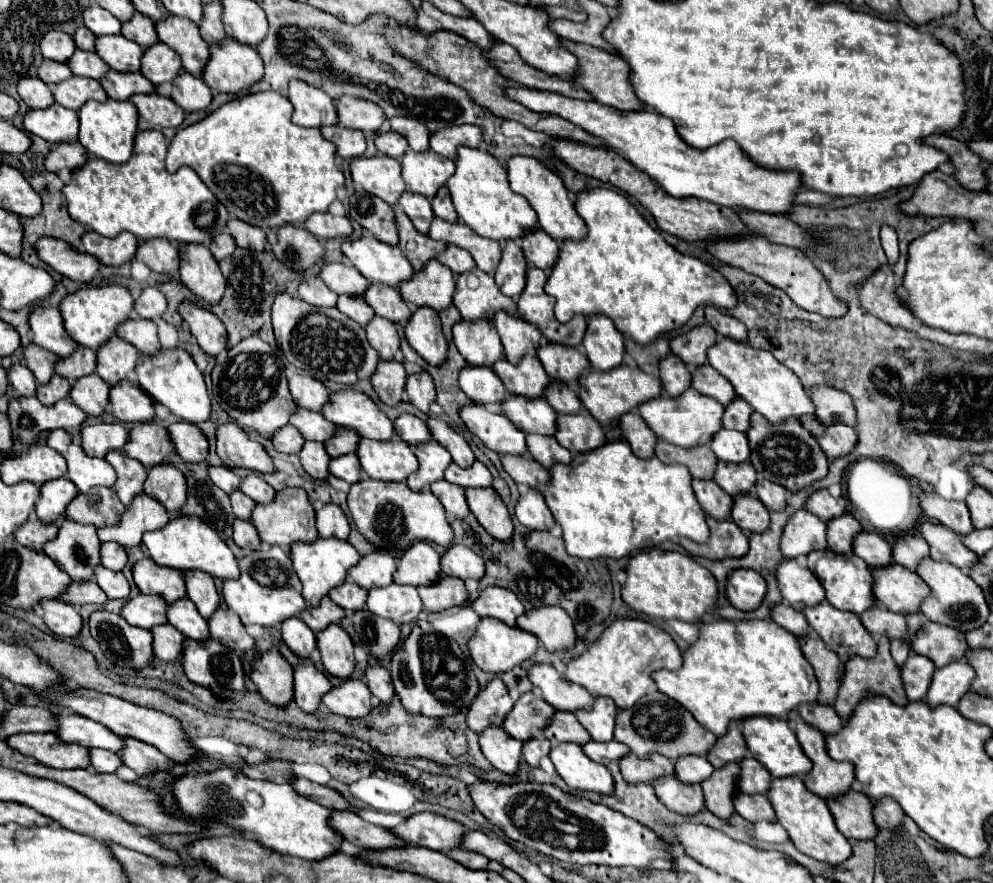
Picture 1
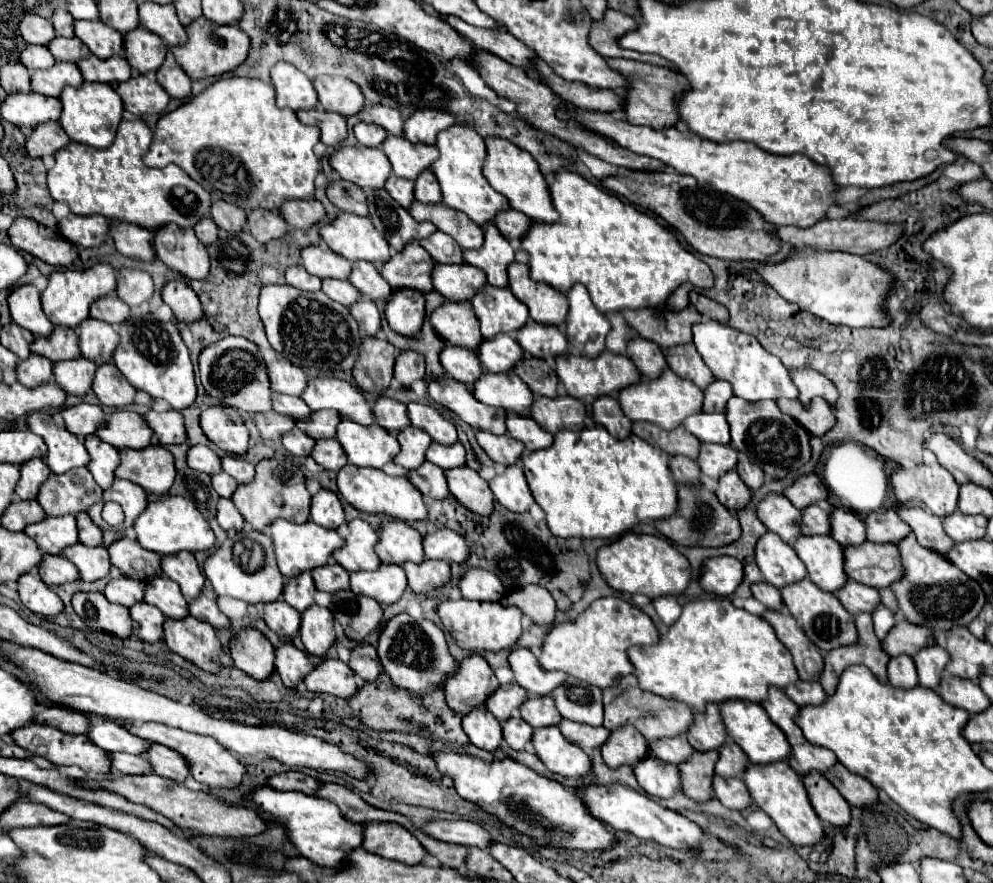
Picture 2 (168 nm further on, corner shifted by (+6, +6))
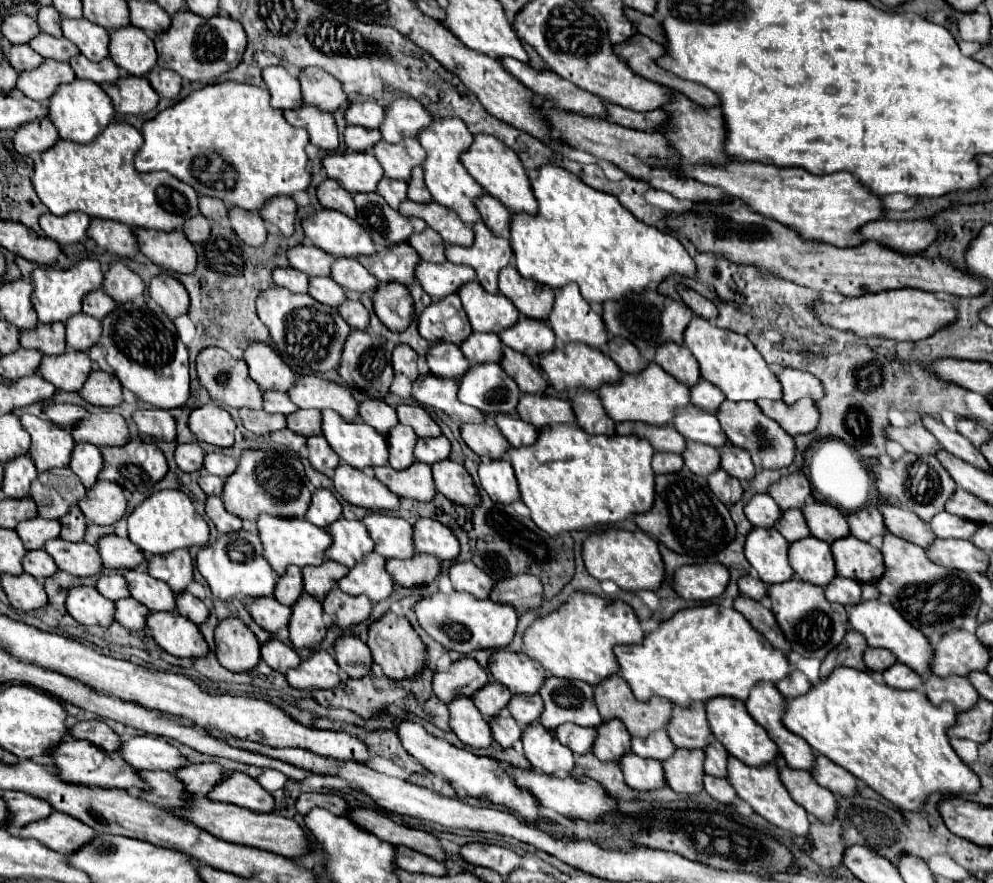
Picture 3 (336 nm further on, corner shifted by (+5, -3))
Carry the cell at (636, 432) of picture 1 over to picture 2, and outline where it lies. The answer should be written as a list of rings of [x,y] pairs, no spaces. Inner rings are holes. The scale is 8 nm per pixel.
[[[613,396],[597,398],[593,402],[593,420],[601,424],[611,436],[615,438],[627,438],[631,434],[631,420],[625,418],[625,414],[619,408],[619,402]]]

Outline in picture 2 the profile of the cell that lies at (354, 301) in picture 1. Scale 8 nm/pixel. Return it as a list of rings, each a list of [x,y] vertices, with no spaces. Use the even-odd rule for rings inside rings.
[[[325,278],[321,290],[335,302],[343,304],[343,306],[351,306],[353,302],[357,302],[359,292],[347,282],[347,280],[333,280],[333,278]]]

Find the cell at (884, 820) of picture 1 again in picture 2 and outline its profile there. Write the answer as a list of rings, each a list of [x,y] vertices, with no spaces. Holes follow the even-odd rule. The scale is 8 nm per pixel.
[[[835,764],[823,776],[843,794],[843,798],[851,806],[867,806],[869,802],[877,802],[877,790],[867,778],[849,772],[845,766]]]

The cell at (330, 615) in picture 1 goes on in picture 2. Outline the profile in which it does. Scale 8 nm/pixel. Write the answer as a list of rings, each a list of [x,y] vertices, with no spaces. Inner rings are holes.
[[[301,572],[299,576],[293,576],[287,580],[283,600],[301,612],[301,610],[305,610],[305,606],[311,606],[315,602],[313,594],[315,594],[315,586],[313,586],[311,574]]]

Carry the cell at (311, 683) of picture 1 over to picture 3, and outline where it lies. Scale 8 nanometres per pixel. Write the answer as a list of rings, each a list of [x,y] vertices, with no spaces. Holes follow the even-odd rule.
[[[270,639],[268,643],[264,643],[260,653],[262,653],[262,659],[274,671],[278,671],[282,675],[286,675],[286,671],[298,667],[298,663],[302,663],[302,659],[298,657],[298,653],[292,647],[288,647],[282,641],[278,641],[278,639]]]

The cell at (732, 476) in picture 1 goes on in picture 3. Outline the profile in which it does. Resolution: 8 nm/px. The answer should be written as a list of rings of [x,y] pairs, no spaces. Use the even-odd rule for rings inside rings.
[[[688,441],[688,447],[686,451],[682,453],[684,461],[686,461],[686,467],[690,471],[694,471],[696,475],[712,475],[714,471],[720,469],[720,451],[710,447],[710,445],[702,445],[702,443],[694,443],[694,441]]]

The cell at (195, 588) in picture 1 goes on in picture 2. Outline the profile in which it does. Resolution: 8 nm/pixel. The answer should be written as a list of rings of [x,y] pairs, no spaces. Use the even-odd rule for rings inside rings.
[[[187,550],[181,554],[161,556],[161,572],[181,586],[185,600],[197,598],[197,594],[203,590],[205,576],[197,566],[195,556]]]

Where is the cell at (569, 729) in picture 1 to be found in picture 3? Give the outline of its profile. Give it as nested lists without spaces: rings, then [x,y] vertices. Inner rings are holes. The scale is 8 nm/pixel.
[[[514,695],[508,703],[510,715],[518,721],[520,727],[536,723],[542,715],[542,697],[540,695]]]

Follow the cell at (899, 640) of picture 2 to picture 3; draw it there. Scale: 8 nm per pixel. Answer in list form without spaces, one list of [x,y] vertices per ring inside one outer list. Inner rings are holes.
[[[868,649],[864,653],[864,663],[868,665],[870,671],[886,671],[888,667],[892,667],[898,659],[894,659],[894,653],[892,651],[886,651],[886,649]]]

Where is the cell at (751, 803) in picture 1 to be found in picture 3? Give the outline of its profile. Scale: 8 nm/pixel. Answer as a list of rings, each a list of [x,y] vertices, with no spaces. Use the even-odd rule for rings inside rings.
[[[706,775],[704,777],[704,789],[712,799],[716,799],[724,805],[734,805],[738,801],[736,791],[730,787],[730,783],[726,779],[716,779],[716,777]]]

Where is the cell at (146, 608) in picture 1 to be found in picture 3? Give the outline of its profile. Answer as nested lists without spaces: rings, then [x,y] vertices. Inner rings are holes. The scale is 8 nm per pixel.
[[[112,573],[112,575],[102,575],[98,579],[98,585],[96,589],[110,601],[118,601],[118,599],[128,599],[130,597],[130,591],[126,587],[126,579],[118,573]]]

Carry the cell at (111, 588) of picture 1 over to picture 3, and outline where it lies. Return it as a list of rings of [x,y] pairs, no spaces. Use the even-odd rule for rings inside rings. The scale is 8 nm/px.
[[[52,539],[46,543],[46,553],[56,561],[58,569],[74,577],[100,577],[102,561],[98,551],[88,543],[70,543]]]

